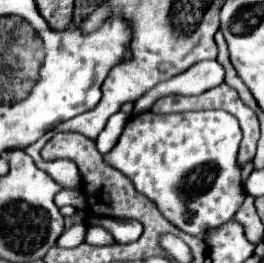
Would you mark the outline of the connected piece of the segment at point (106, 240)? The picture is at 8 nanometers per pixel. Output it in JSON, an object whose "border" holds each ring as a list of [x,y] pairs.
{"border":[[[89,226],[85,241],[91,245],[104,246],[115,242],[112,235],[101,227]]]}

